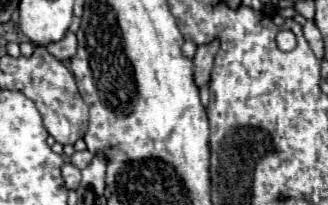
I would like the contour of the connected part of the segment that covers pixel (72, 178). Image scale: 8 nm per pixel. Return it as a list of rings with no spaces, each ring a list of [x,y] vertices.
[[[66,163],[62,167],[62,177],[64,177],[66,189],[78,189],[78,185],[80,185],[80,171],[78,171],[78,167],[74,167],[72,163]]]

